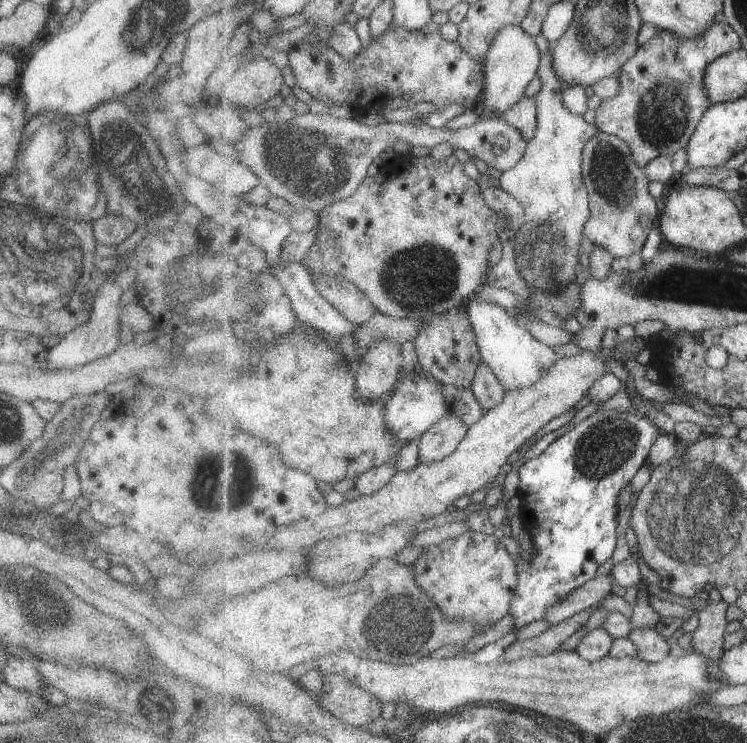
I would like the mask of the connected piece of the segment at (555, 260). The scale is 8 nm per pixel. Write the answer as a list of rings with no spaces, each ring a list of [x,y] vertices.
[[[553,48],[542,54],[538,70],[542,87],[536,96],[538,100],[538,127],[535,136],[528,141],[523,158],[513,168],[503,172],[499,179],[500,185],[507,192],[515,195],[526,208],[524,225],[516,233],[518,265],[527,282],[524,294],[530,294],[531,291],[537,289],[556,293],[559,289],[564,289],[564,286],[571,281],[577,280],[579,254],[582,253],[581,242],[583,242],[583,235],[585,235],[586,222],[592,215],[582,162],[584,161],[584,146],[599,132],[599,128],[596,124],[589,124],[583,115],[569,110],[565,104],[564,94],[568,88],[567,82],[557,74],[552,52]]]

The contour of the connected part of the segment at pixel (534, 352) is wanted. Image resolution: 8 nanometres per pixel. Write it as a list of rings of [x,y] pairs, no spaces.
[[[477,295],[466,302],[476,330],[483,362],[489,365],[507,391],[529,388],[539,382],[559,360],[556,350],[535,338],[505,307],[481,301]]]

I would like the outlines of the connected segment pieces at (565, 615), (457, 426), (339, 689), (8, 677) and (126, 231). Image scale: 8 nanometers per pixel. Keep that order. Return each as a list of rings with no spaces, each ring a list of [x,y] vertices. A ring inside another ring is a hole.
[[[612,574],[599,576],[588,580],[579,589],[568,594],[564,601],[559,601],[553,608],[548,610],[545,620],[552,625],[559,624],[570,619],[574,614],[602,602],[607,594],[611,594],[611,580],[615,579]]]
[[[455,413],[445,414],[426,433],[420,436],[420,462],[428,463],[448,457],[464,440],[469,427]]]
[[[342,674],[327,675],[322,690],[324,693],[317,697],[319,704],[345,723],[369,724],[383,712],[383,703],[371,691],[362,689]]]
[[[8,655],[4,666],[4,680],[11,688],[38,695],[39,688],[44,685],[41,675],[33,666],[33,662],[20,656]]]
[[[107,212],[92,223],[96,244],[109,246],[117,246],[123,242],[135,228],[136,226],[133,226],[133,223],[127,217]]]

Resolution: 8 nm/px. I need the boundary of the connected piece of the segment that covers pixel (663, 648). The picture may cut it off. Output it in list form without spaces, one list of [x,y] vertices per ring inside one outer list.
[[[655,628],[633,629],[628,636],[638,646],[640,660],[648,663],[660,663],[672,652],[672,646],[667,638],[661,636]]]

